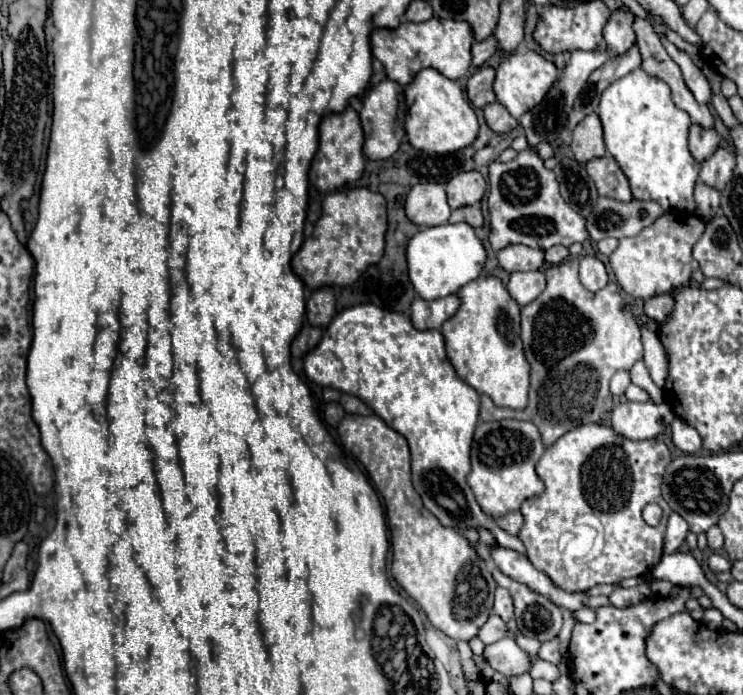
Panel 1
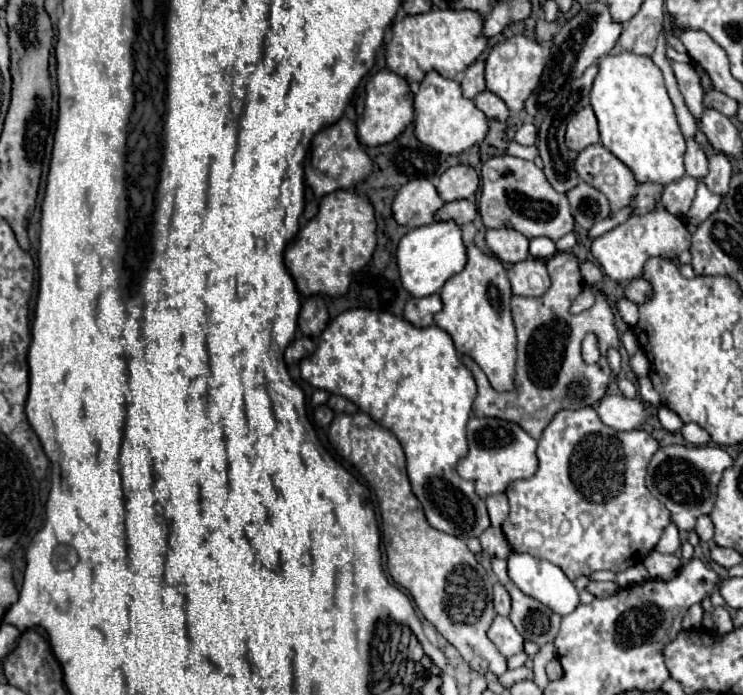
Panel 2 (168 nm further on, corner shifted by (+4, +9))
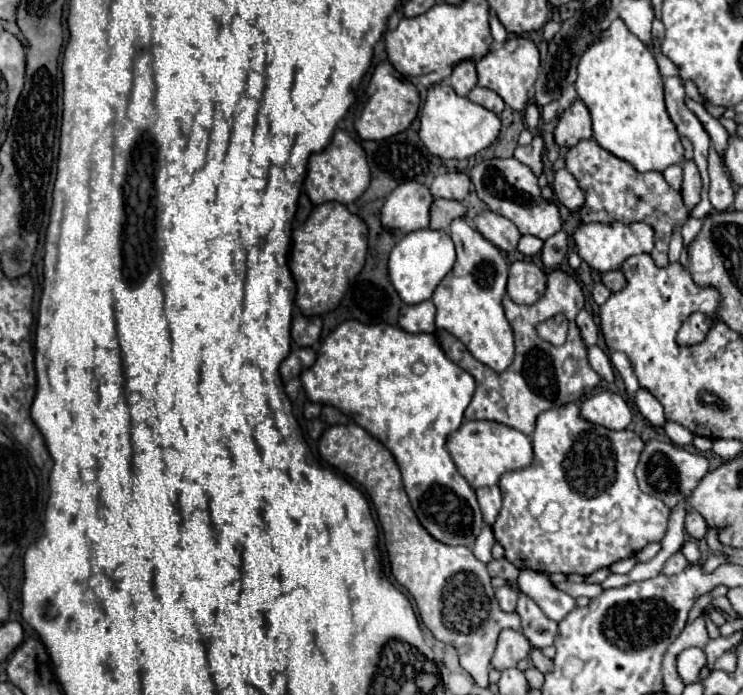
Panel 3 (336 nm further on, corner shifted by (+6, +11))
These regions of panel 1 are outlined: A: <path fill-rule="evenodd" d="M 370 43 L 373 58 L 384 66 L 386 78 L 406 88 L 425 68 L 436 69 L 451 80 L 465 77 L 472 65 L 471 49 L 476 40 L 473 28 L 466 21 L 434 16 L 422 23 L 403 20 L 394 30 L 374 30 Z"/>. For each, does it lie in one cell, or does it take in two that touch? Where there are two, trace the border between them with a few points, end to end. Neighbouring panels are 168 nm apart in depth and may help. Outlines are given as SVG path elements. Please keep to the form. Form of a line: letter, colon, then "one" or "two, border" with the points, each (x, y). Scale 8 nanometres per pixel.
A: one

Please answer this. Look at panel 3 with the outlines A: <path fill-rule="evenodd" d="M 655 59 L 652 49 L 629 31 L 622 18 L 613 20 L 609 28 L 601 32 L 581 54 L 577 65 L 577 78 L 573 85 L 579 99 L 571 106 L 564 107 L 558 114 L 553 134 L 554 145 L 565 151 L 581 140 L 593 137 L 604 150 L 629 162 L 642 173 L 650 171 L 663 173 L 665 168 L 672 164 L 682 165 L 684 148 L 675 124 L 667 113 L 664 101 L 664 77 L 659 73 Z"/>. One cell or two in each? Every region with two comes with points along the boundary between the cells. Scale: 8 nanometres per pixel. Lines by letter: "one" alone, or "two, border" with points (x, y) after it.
A: two, border (579, 99), (590, 113), (592, 136)

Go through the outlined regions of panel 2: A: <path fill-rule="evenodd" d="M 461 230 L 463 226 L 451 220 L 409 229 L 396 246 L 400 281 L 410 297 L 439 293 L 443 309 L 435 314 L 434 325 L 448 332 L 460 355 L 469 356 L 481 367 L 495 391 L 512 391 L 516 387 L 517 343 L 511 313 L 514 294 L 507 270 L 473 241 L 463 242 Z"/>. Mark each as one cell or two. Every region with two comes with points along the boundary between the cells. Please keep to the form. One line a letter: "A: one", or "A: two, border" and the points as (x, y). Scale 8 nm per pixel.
A: two, border (467, 242), (465, 245), (466, 263), (463, 269), (455, 273), (438, 292)

